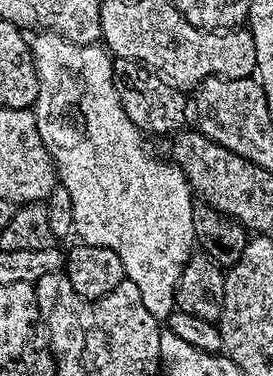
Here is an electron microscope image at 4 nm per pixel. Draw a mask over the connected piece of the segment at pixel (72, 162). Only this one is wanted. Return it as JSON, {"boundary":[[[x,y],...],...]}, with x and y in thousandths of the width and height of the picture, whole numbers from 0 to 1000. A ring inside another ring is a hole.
{"boundary":[[[165,80],[143,82],[136,90],[139,98],[121,98],[110,106],[110,138],[125,146],[132,197],[147,213],[147,239],[139,242],[139,266],[125,274],[117,295],[132,314],[132,335],[147,346],[147,367],[179,399],[183,420],[198,431],[209,487],[249,505],[253,524],[264,532],[267,614],[278,628],[286,622],[282,636],[297,646],[425,665],[425,676],[440,676],[440,697],[454,697],[462,742],[498,750],[498,763],[513,769],[513,795],[527,803],[542,835],[557,835],[557,846],[571,846],[586,856],[604,856],[645,819],[637,766],[659,750],[659,729],[685,697],[696,694],[700,681],[714,678],[718,670],[711,604],[703,601],[703,559],[718,532],[703,519],[696,489],[648,436],[619,423],[608,423],[612,428],[590,426],[586,418],[560,415],[549,407],[549,394],[535,386],[538,364],[484,324],[484,314],[469,314],[469,303],[454,303],[454,293],[440,282],[440,250],[425,250],[418,160],[407,141],[370,114],[271,117],[260,106],[231,101],[231,96],[209,96],[205,88]]]}

